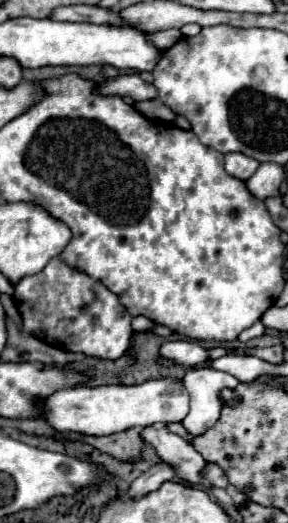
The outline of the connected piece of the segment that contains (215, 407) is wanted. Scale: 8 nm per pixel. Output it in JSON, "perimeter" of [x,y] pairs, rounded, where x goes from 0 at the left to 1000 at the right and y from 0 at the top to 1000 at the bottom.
{"perimeter":[[[670,702],[642,713],[635,736],[663,759],[663,786],[628,805],[663,832],[712,828],[760,801],[774,782],[774,767],[760,767],[760,751],[774,744],[816,744],[830,728],[774,709],[747,709],[733,702]]]}

